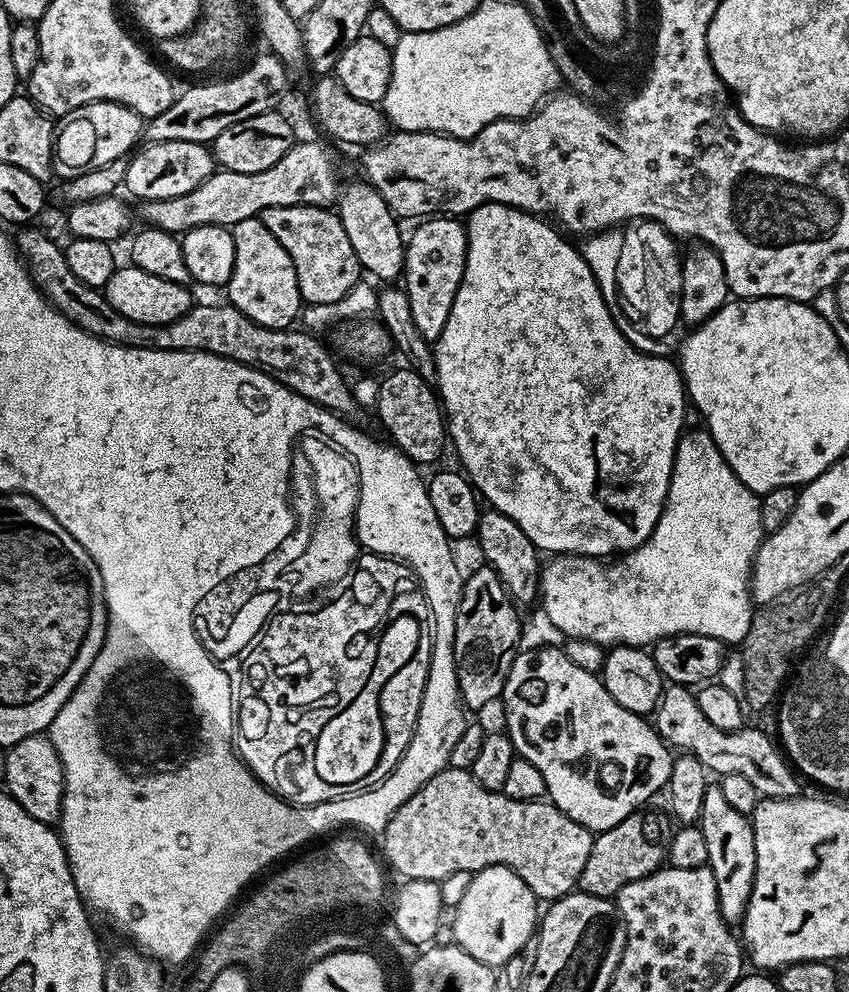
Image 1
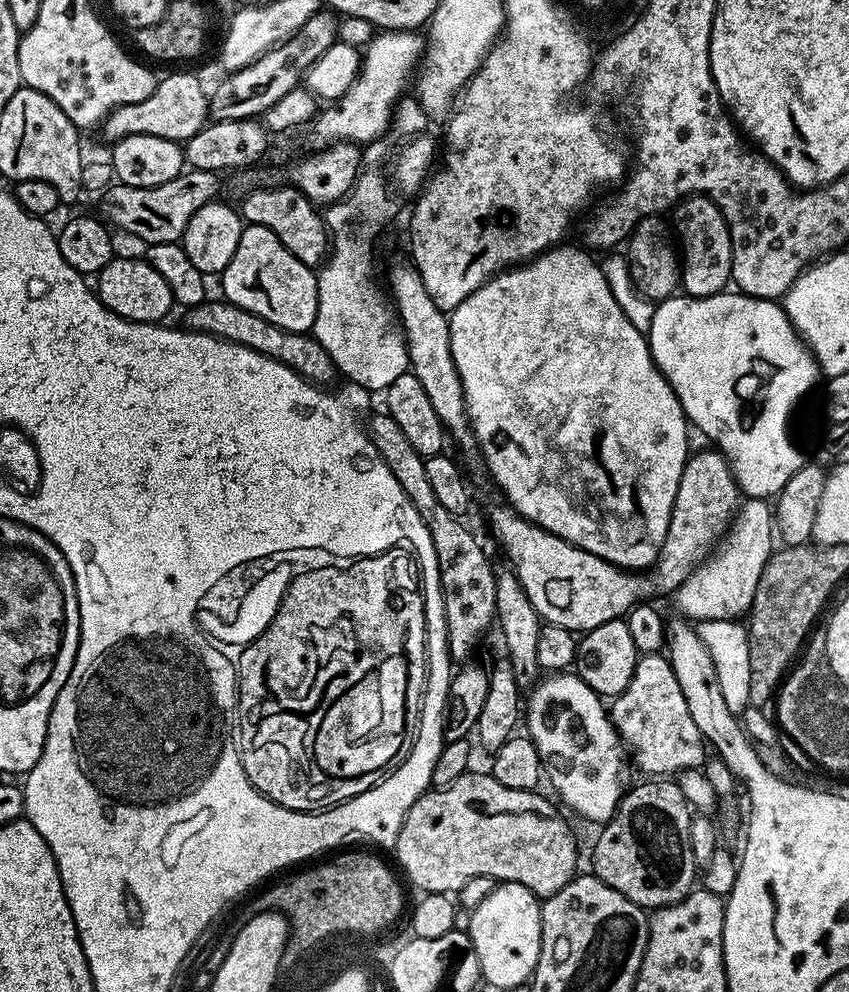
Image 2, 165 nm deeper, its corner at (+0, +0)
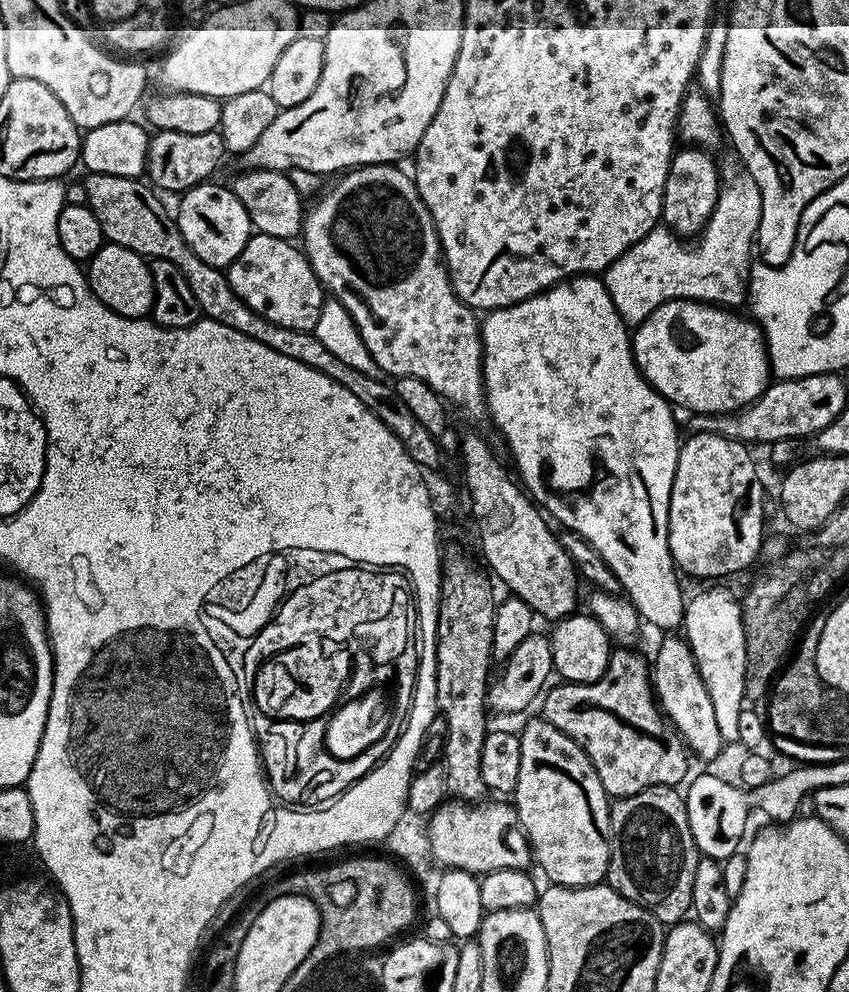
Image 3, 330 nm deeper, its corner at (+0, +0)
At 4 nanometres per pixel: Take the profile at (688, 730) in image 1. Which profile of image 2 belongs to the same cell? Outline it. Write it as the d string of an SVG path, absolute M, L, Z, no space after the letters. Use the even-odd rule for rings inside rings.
M652 652L637 659L634 678L630 678L630 686L611 701L610 715L612 725L630 753L631 763L648 772L644 774L649 777L664 778L687 768L700 768L706 759L705 738L698 726L694 726L694 718L690 718L690 706L686 706L686 698L682 698L667 655Z

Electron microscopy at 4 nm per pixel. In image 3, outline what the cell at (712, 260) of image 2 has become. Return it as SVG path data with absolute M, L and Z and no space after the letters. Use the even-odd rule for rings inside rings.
M684 146L673 155L670 170L666 174L666 186L662 194L663 227L681 238L696 238L710 222L714 206L720 197L722 175L712 161L713 153L703 148Z

